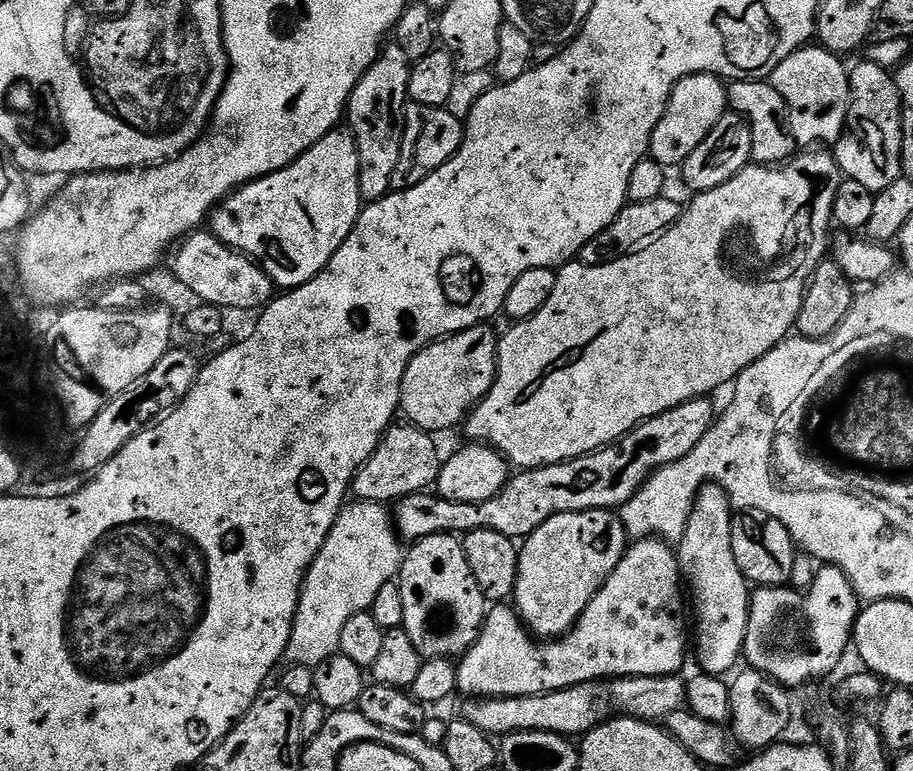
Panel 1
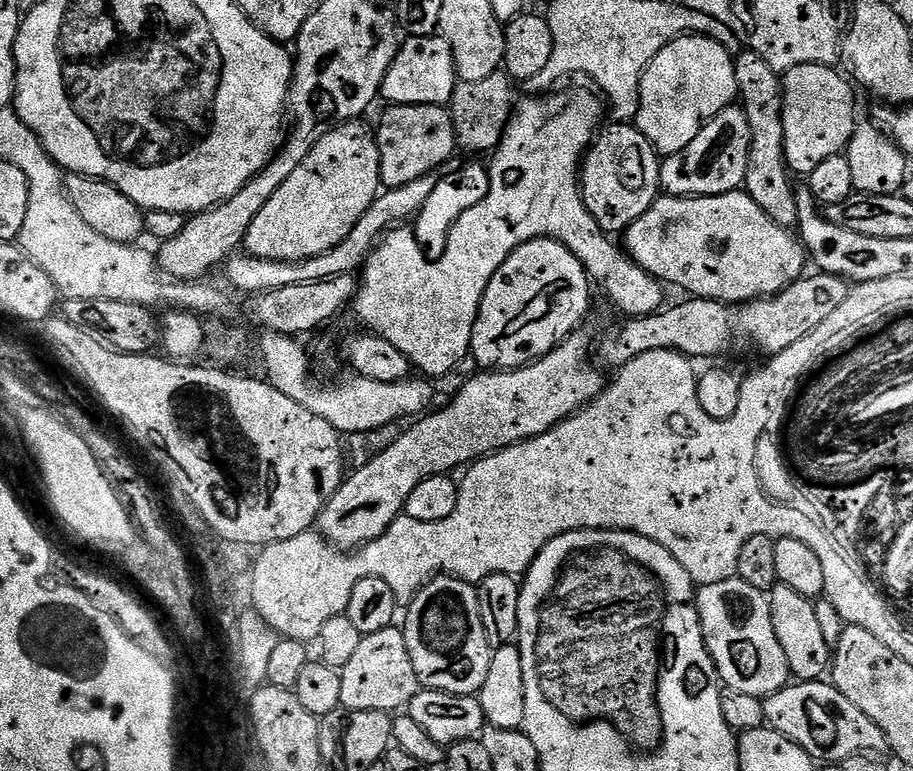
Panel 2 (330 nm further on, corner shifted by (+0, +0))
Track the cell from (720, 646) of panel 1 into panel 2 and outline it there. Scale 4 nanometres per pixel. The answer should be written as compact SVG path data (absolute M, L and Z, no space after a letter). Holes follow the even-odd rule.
M745 580L705 584L696 593L696 609L708 652L725 688L766 697L790 683L790 673L782 642L774 630L771 599Z

